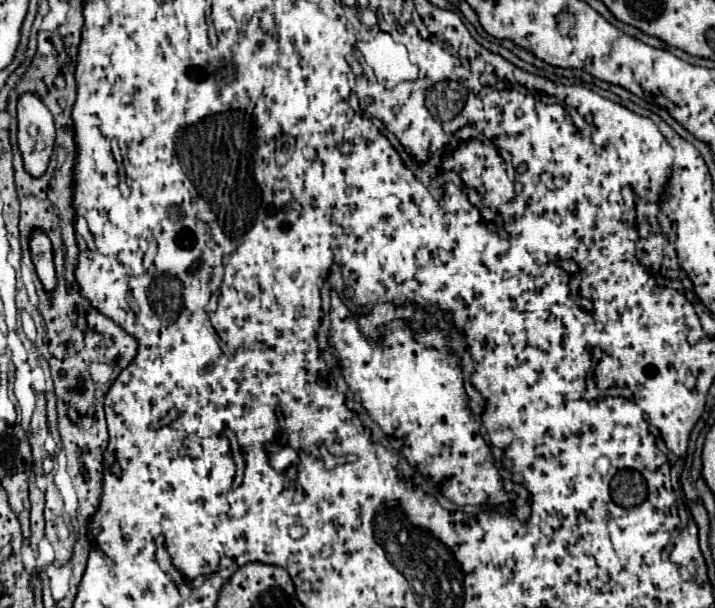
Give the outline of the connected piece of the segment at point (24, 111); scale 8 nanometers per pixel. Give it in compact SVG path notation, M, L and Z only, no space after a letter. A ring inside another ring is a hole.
M23 94L17 104L19 118L19 150L25 170L31 176L41 176L49 164L55 140L53 116L35 94Z

